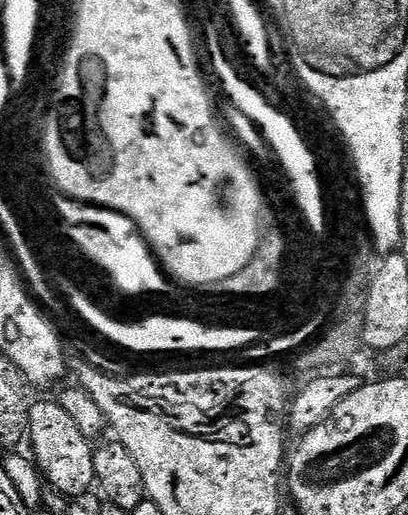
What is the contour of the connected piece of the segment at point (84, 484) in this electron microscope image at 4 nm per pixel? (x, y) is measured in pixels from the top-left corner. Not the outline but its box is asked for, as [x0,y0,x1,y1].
[29,401,96,497]

